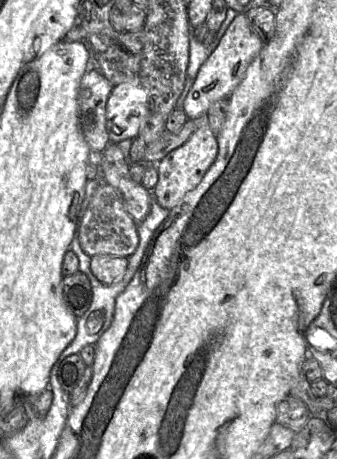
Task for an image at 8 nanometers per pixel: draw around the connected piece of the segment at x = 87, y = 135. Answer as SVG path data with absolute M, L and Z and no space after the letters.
M88 68L81 78L77 119L79 130L92 153L101 153L110 143L106 105L113 85L97 68Z

